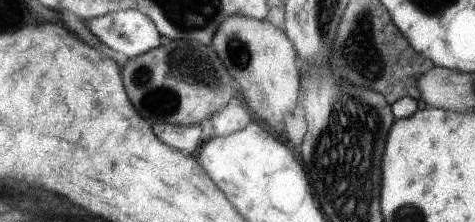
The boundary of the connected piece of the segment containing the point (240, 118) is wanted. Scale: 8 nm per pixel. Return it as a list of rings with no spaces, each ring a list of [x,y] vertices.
[[[235,99],[233,103],[229,103],[229,106],[213,114],[208,121],[211,135],[227,136],[227,134],[245,130],[253,121],[253,116],[240,99]]]

